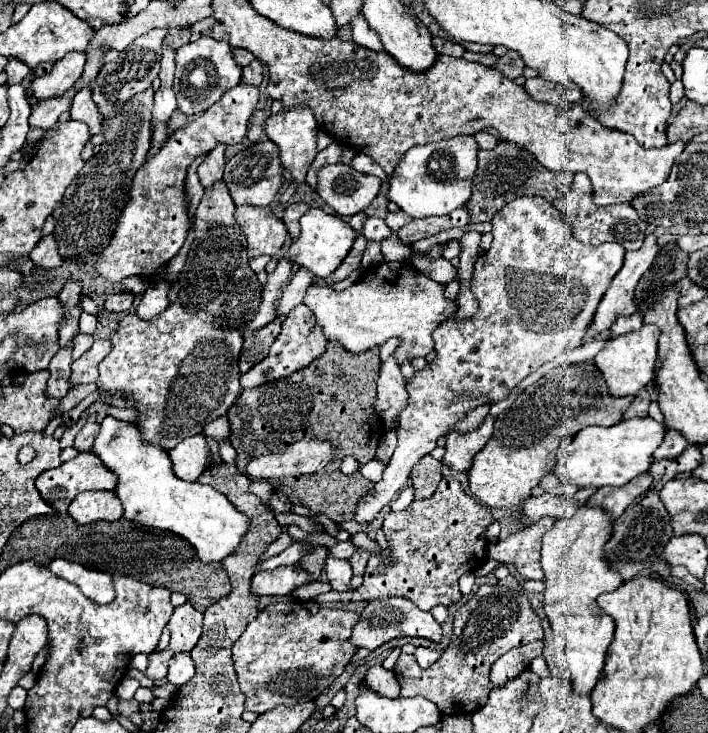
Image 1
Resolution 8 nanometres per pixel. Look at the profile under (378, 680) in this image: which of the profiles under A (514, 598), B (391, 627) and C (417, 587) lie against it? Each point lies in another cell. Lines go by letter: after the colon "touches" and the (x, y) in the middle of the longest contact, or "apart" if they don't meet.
A: touches (398, 683)
B: apart
C: apart

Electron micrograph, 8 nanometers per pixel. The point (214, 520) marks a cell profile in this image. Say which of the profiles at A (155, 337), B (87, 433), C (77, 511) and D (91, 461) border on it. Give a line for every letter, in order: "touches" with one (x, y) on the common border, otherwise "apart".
A: touches (148, 443)
B: touches (96, 435)
C: touches (119, 501)
D: touches (107, 467)

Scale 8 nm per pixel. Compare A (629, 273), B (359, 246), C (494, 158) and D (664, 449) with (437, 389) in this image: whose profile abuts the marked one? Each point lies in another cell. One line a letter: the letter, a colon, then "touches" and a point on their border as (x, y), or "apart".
A: touches (601, 297)
B: apart
C: touches (520, 197)
D: apart

